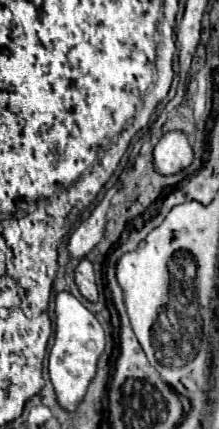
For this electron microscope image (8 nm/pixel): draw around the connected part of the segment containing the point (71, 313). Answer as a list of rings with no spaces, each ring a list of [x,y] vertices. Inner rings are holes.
[[[58,293],[56,297],[56,339],[48,359],[48,375],[56,391],[60,407],[74,413],[82,403],[86,389],[96,375],[96,363],[106,347],[106,335],[98,319],[70,293]]]

